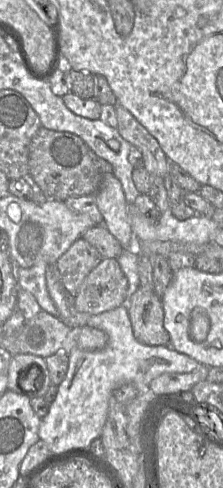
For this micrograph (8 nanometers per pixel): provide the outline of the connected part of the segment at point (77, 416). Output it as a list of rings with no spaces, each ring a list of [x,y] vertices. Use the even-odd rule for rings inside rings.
[[[66,290],[65,294],[70,304],[70,313],[74,317],[74,326],[69,327],[88,326],[96,328],[107,334],[108,341],[102,350],[72,350],[68,354],[69,367],[66,377],[58,385],[56,398],[51,403],[47,415],[41,418],[38,429],[39,439],[48,445],[50,452],[61,452],[74,447],[89,449],[91,442],[101,437],[107,420],[109,399],[118,387],[133,384],[138,389],[139,394],[141,390],[148,389],[150,382],[163,373],[188,373],[200,365],[195,359],[176,351],[170,345],[150,346],[139,342],[133,334],[128,310],[124,305],[101,314],[92,315],[76,311],[73,306],[73,298]]]

